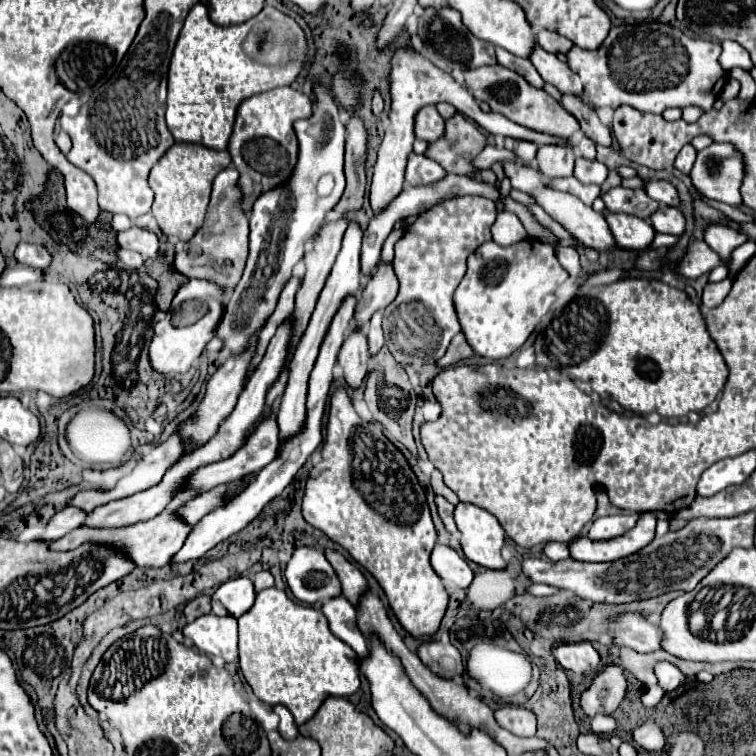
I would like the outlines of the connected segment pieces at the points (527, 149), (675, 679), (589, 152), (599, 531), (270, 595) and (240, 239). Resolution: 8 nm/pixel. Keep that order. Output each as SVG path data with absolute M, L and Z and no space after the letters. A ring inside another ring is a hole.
M507 137L505 139L505 149L509 149L511 153L515 153L523 163L533 163L539 147L535 143L529 143L529 141L519 141L519 139Z
M667 661L657 663L655 675L657 675L657 679L659 679L659 685L661 685L665 691L673 691L673 689L677 689L677 687L685 681L685 675L683 675L675 665L671 665L671 663L667 663Z
M581 137L581 141L577 143L577 153L579 155L583 155L583 157L587 157L587 159L595 159L595 141L591 141L589 137Z
M637 513L631 515L609 515L609 517L599 517L593 521L589 529L589 539L593 541L603 541L603 539L613 539L623 533L627 533L635 523L637 523Z
M276 587L259 591L255 605L239 617L239 657L253 693L263 703L285 705L297 725L309 721L327 697L349 697L359 689L359 659L329 631L323 611L291 601Z
M229 165L223 173L215 177L203 227L175 253L175 269L181 275L189 279L205 279L217 283L225 293L231 293L235 289L247 259L249 217L243 211L241 203L243 203L243 193L239 189L239 173L233 165ZM227 263L231 263L231 267Z

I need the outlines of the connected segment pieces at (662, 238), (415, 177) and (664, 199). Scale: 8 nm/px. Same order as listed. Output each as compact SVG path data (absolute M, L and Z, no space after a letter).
M657 233L647 249L635 251L635 253L647 253L647 251L653 251L653 249L659 249L659 247L671 247L675 241L677 241L677 237L671 237L671 235L659 235L659 233Z
M417 153L409 155L407 177L405 177L409 185L429 185L431 181L439 181L443 177L445 177L445 169L439 163L431 161L425 155L417 155Z
M645 179L643 181L643 189L645 193L655 199L661 205L671 205L677 207L679 205L679 195L677 189L669 183L669 181L661 181L661 179Z

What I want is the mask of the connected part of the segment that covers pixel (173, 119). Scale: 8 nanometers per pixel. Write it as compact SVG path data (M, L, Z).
M197 3L191 7L169 65L167 127L175 141L199 143L223 151L233 131L235 111L243 99L295 81L305 61L305 49L301 51L301 59L289 59L285 65L257 63L243 51L243 41L251 27L253 21L219 27L209 19L205 5Z

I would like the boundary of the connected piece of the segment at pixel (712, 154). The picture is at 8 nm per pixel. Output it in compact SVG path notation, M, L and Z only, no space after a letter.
M713 143L699 151L689 175L695 189L707 199L723 201L733 207L743 203L739 191L743 179L743 157L739 157L733 145Z

